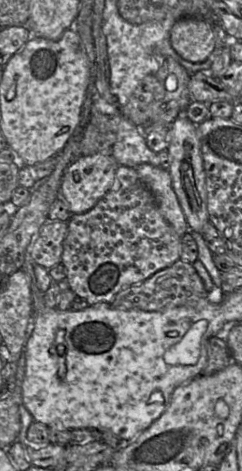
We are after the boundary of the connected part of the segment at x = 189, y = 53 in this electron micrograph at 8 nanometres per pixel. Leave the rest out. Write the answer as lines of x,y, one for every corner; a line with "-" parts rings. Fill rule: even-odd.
200,17
178,19
170,32
171,46
184,60
202,63
214,56
215,35
212,26

